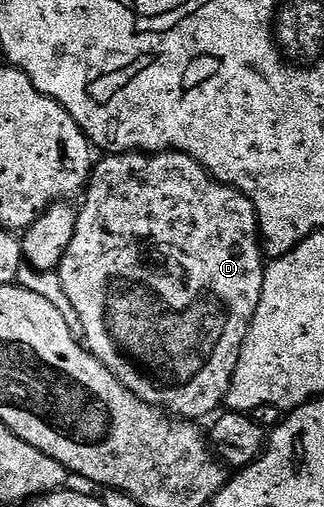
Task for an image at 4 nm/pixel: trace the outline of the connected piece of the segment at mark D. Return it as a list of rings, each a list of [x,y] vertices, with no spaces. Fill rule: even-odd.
[[[162,150],[159,154],[108,154],[101,158],[104,159],[101,162],[99,159],[92,167],[92,176],[83,195],[84,207],[81,205],[76,215],[74,240],[70,240],[70,248],[66,248],[66,256],[62,256],[58,271],[67,299],[74,304],[82,322],[85,333],[83,341],[89,352],[102,364],[106,364],[106,368],[114,372],[117,380],[146,404],[180,420],[197,420],[196,418],[204,418],[207,414],[215,415],[225,405],[234,368],[238,368],[238,356],[242,352],[246,332],[254,320],[254,312],[258,312],[258,300],[262,296],[266,255],[260,241],[260,225],[256,219],[254,204],[242,191],[222,184],[202,164],[198,164],[198,160],[194,160],[189,154],[181,154],[178,150]],[[136,238],[141,238],[144,242],[152,238],[153,250],[148,258],[149,263],[140,259],[144,250],[136,246]]]

